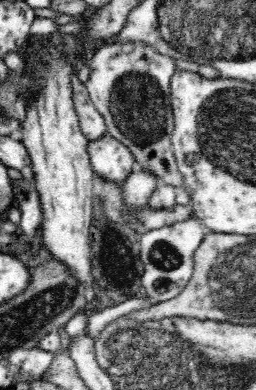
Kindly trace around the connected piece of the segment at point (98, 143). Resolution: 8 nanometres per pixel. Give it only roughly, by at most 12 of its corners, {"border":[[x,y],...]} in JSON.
{"border":[[109,133],[89,141],[97,177],[124,180],[137,167]]}

